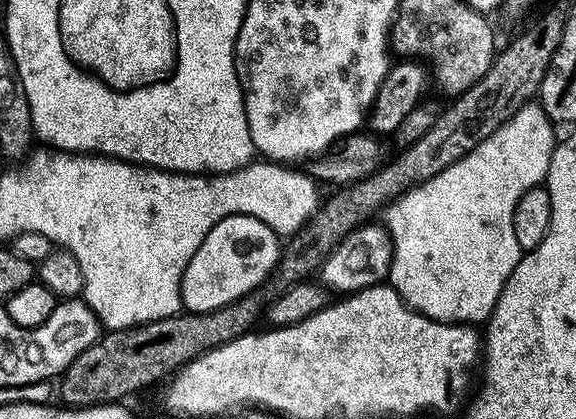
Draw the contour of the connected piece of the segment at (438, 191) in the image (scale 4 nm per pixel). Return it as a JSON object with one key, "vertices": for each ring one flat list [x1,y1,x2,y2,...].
{"vertices":[[526,101,465,157,428,182,415,185,400,194,386,207,385,229,391,235,389,282,415,313,423,314,435,322,456,324,483,324,491,317,521,257,517,232,513,232,513,212,525,192,546,183,555,151,554,145,543,146,547,136,535,123,535,117,540,117,540,114,538,101]]}

